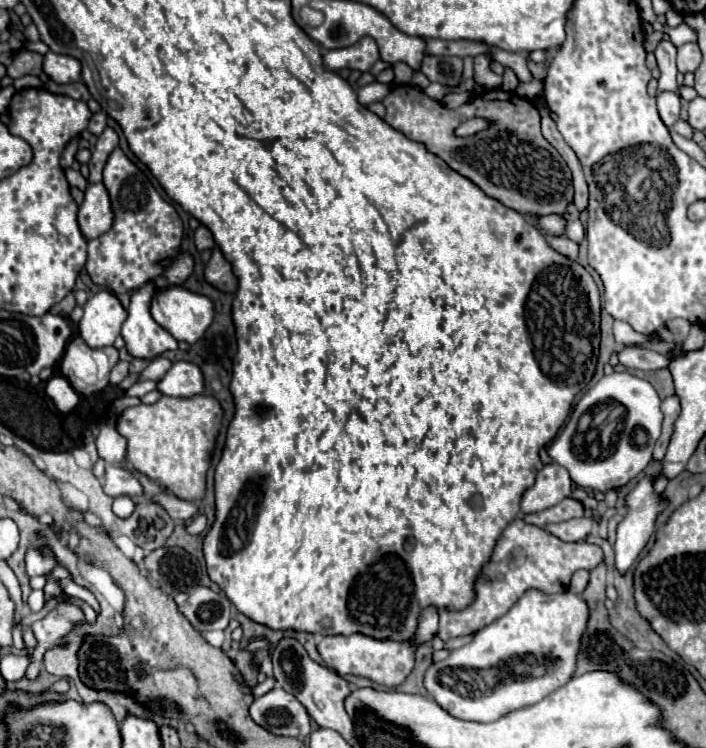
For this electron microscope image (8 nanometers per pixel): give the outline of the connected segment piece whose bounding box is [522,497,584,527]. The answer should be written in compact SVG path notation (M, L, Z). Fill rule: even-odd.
M566 497L558 505L554 505L550 509L544 509L544 511L528 513L522 519L526 523L542 527L542 525L550 525L550 523L560 523L560 521L568 521L568 519L574 519L574 517L582 517L582 515L584 515L582 503L578 499L574 499L574 497Z

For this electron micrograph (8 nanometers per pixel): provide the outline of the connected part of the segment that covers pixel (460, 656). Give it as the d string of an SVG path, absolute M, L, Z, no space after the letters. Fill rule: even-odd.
M528 591L520 601L492 625L480 629L472 643L450 651L444 661L432 663L424 677L424 687L430 697L446 709L450 715L466 721L496 721L512 709L522 709L544 699L570 681L576 667L576 649L580 647L580 633L584 633L584 621L588 621L588 605L580 595L556 593L544 595L540 591Z

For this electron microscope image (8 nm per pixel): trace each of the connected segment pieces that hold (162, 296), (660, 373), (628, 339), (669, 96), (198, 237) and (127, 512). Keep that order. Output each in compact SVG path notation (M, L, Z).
M184 287L158 289L150 303L150 313L176 341L196 343L212 323L212 303Z
M668 369L644 371L644 373L642 373L642 377L654 385L654 389L658 391L658 395L660 395L662 399L664 399L664 397L674 395L674 385L672 385L672 377L670 377Z
M614 321L614 337L622 345L640 345L652 337L646 337L642 333L636 333L626 321Z
M662 91L656 97L658 113L666 127L672 127L680 119L680 95L674 91Z
M200 225L196 231L194 231L194 243L196 243L196 249L202 253L206 249L214 249L214 239L212 239L212 233L208 227Z
M120 495L120 497L116 497L114 503L112 503L112 511L114 511L118 517L128 519L128 517L136 511L136 503L134 503L132 497L128 497L128 495Z

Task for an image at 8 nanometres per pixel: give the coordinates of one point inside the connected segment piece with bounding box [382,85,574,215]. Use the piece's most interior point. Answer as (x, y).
(512, 162)

